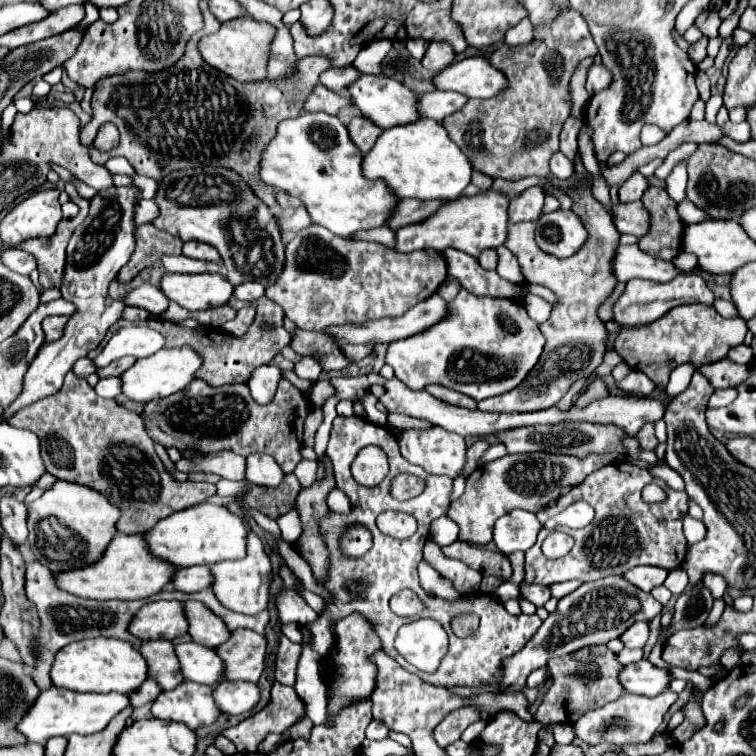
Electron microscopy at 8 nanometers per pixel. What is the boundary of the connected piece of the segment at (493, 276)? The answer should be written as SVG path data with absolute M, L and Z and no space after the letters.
M460 250L442 252L448 264L448 274L452 274L468 292L478 296L500 296L500 298L520 298L526 296L526 288L514 282L508 282L498 276L496 270L484 270L478 264L478 258L468 256Z

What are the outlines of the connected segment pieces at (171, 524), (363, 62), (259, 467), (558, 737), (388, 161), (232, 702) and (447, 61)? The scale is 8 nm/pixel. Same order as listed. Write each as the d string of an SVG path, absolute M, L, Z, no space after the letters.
M208 502L180 510L172 516L166 516L164 520L160 520L154 528L150 528L144 534L148 550L156 558L176 568L212 565L218 560L244 558L246 556L246 548L244 548L246 536L248 536L248 528L236 514L228 512L224 506L214 506Z
M374 40L372 44L364 46L352 66L362 74L380 74L380 64L386 56L386 52L392 48L392 40Z
M268 454L246 456L246 480L258 486L278 486L282 482L282 468Z
M570 722L551 723L546 728L553 733L555 744L571 744L575 738L573 724Z
M420 118L412 124L384 130L372 152L362 160L362 174L370 180L384 180L398 198L458 198L470 184L470 160L448 138L442 124L430 118Z
M222 680L212 696L216 702L216 708L220 708L222 714L244 714L258 702L258 686L250 682L228 682Z
M430 42L428 50L426 50L424 58L422 58L422 64L430 72L438 72L438 70L444 70L446 66L450 66L454 62L454 58L456 58L456 54L450 48L450 44L446 44L446 42Z

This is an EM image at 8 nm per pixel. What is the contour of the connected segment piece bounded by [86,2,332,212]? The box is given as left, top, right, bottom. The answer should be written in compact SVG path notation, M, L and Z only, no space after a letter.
M200 2L200 10L204 16L204 28L186 44L184 56L166 70L160 72L124 72L122 76L110 76L108 80L100 80L96 84L92 94L92 120L86 126L100 126L104 120L116 124L120 130L120 144L108 152L108 156L124 156L132 168L148 178L160 180L172 170L184 170L184 168L196 168L196 166L220 166L220 168L234 168L238 176L256 192L256 196L268 204L274 212L278 212L276 194L272 186L266 186L258 176L258 162L260 154L266 148L266 144L274 138L276 126L284 118L294 118L304 108L304 100L310 96L312 88L318 84L318 74L332 66L332 60L324 60L320 56L308 56L298 60L298 74L292 76L292 80L258 80L258 82L236 82L230 76L218 72L216 68L208 66L196 44L202 36L212 34L220 28L220 22L214 18L214 14L208 10L206 2Z

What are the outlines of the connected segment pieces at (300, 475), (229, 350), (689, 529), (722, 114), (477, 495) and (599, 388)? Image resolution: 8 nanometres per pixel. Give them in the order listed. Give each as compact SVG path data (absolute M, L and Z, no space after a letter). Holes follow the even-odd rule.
M302 460L298 462L296 470L294 470L298 482L302 488L308 488L314 484L314 478L316 478L316 462L310 462L310 460Z
M262 296L258 300L256 324L250 326L250 330L244 336L224 334L222 330L208 328L208 326L198 326L198 328L190 330L186 326L174 324L174 322L168 322L168 320L162 320L162 334L164 334L164 338L168 338L168 344L166 346L174 346L174 348L190 346L194 352L200 352L200 356L204 358L204 364L202 364L200 372L196 372L196 378L204 380L208 386L247 383L248 378L250 378L250 372L256 368L256 362L270 362L276 352L280 352L284 346L288 346L290 334L282 326L282 318L284 318L282 308L276 302L272 302L270 298ZM262 322L270 322L276 328L272 332L264 332L260 328Z
M690 516L684 518L684 536L686 536L688 544L694 544L694 542L702 540L704 534L706 534L706 528L704 528L702 522L698 522L698 520L690 518Z
M722 106L718 112L718 120L716 124L720 126L720 130L724 132L724 136L730 136L736 142L748 142L750 140L750 126L748 124L734 124L728 118L728 110Z
M606 452L604 456L584 456L584 460L576 460L576 456L564 454L506 454L494 462L488 462L476 468L468 480L464 494L450 504L448 516L460 526L460 540L485 545L493 539L494 522L510 512L512 508L524 508L530 512L538 512L560 498L560 490L564 486L576 486L586 480L588 474L596 472L604 464L612 464L620 458L620 452Z
M594 378L594 380L588 384L586 392L576 400L576 404L584 406L584 404L596 400L596 398L602 398L602 396L608 396L608 390L606 390L606 386L604 386L604 382L602 382L600 378Z

